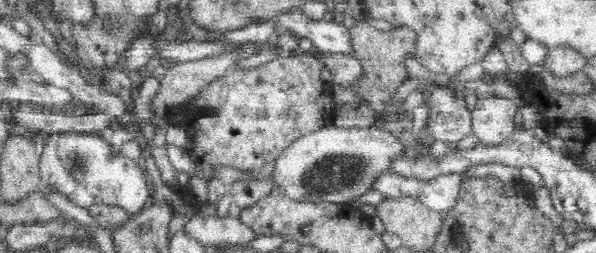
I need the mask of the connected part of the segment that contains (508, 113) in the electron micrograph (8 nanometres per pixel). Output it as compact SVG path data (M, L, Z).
M497 95L477 102L472 114L472 133L490 145L506 140L513 130L513 118L517 114L517 106L513 100Z

